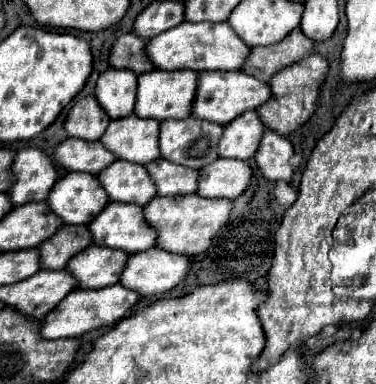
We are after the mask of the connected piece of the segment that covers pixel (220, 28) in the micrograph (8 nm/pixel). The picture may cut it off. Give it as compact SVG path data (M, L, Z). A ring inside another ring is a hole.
M189 24L171 28L169 32L161 32L151 38L145 46L145 58L157 70L239 70L249 48L241 38L229 28L229 24Z

